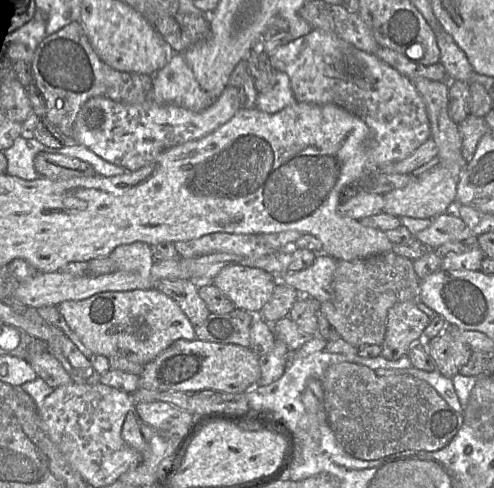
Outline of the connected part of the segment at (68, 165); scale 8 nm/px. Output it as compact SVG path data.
M38 153L34 159L34 166L42 177L49 179L65 179L96 174L89 163L58 153Z

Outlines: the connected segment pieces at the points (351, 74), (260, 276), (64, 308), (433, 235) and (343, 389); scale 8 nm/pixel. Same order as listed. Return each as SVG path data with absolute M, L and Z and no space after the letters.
M313 29L306 36L279 47L268 56L275 71L285 72L289 76L296 101L319 105L335 104L356 115L368 125L370 167L382 167L402 161L431 137L425 101L412 81L375 54L362 51L332 33Z
M232 265L223 268L213 279L213 284L236 308L260 313L278 281L278 276L261 268Z
M157 289L106 291L57 306L70 329L93 354L122 356L146 365L179 339L197 339L195 326L172 298Z
M451 211L435 217L432 224L418 232L414 238L431 250L436 250L446 242L464 239L471 234L469 227L455 212Z
M342 362L325 371L322 386L329 425L341 448L356 459L378 460L406 450L437 451L447 446L464 424L463 413L450 407L429 383L414 376L379 376L365 365Z

